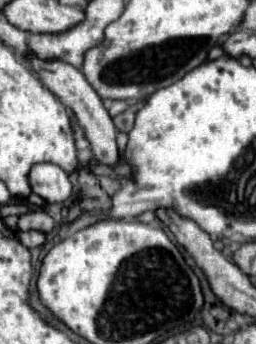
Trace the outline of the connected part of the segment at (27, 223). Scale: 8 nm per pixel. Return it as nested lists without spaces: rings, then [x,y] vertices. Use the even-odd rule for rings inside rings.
[[[38,209],[38,211],[32,211],[28,215],[22,215],[20,217],[20,223],[18,223],[18,229],[20,231],[40,231],[40,233],[50,233],[54,229],[54,221],[52,217]]]

